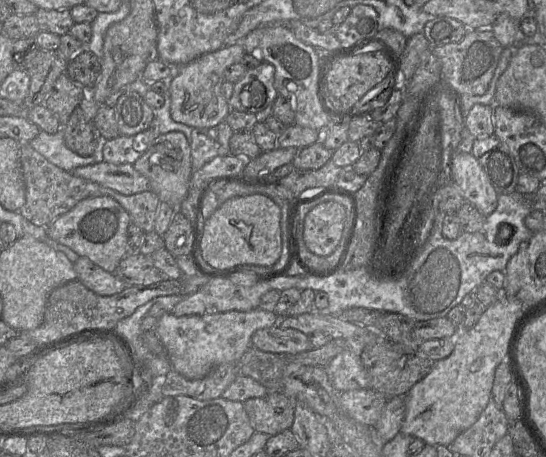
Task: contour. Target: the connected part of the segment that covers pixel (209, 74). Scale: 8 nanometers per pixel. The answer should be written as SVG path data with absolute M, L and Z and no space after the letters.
M237 43L206 53L184 66L175 67L175 73L168 80L172 119L192 128L210 128L224 121L231 111L228 101L221 94L224 72L232 64L240 63L245 54L243 45Z

